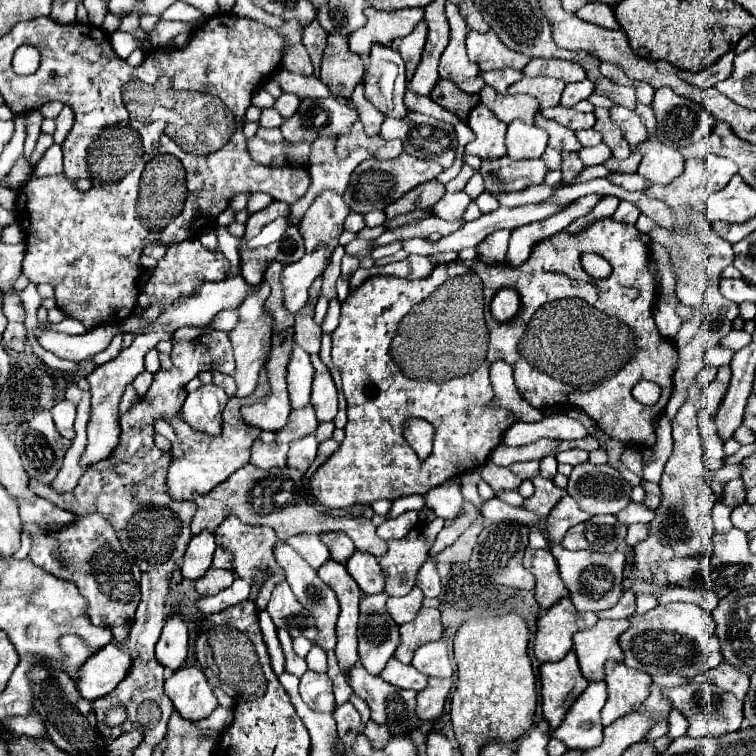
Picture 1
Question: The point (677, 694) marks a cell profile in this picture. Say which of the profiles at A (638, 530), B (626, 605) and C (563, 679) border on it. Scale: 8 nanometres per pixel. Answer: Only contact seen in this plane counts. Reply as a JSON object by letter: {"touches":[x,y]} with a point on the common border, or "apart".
{"A":"apart","B":"apart","C":"apart"}

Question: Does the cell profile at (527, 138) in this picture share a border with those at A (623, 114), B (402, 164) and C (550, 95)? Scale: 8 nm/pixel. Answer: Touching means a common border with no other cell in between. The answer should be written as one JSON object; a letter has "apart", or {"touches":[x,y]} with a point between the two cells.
{"A":"apart","B":"apart","C":"apart"}

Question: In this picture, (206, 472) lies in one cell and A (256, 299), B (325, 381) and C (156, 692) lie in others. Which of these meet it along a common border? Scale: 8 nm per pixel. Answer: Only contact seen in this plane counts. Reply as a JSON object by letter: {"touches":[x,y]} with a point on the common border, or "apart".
{"A":{"touches":[254,389]},"B":"apart","C":{"touches":[165,488]}}

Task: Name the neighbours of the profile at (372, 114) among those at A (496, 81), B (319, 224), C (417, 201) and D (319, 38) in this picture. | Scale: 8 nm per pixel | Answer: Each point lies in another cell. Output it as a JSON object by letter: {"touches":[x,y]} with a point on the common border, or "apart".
{"A":"apart","B":"apart","C":"apart","D":"apart"}

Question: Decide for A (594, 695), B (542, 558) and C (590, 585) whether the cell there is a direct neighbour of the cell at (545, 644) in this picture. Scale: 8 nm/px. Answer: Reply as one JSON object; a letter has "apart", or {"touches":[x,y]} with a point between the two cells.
{"A":"apart","B":{"touches":[555,602]},"C":{"touches":[576,607]}}

